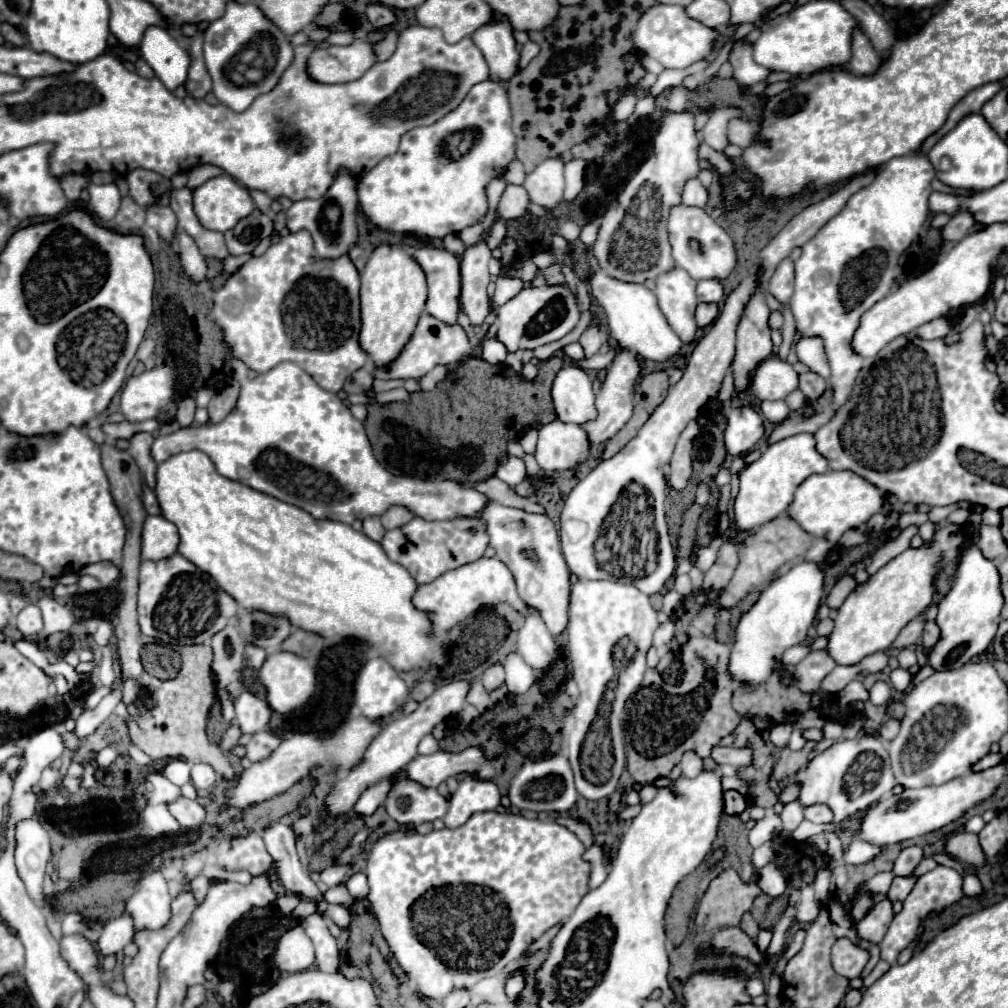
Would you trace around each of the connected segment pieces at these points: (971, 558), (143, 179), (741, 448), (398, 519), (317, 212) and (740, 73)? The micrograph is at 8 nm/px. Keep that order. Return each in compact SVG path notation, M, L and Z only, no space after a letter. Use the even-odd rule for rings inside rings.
M966 547L960 557L954 587L938 603L936 623L940 627L940 641L928 653L928 665L934 671L958 669L972 657L986 651L986 647L992 643L992 637L996 635L1002 605L1004 599L1000 597L1000 575L996 565L988 561L978 547Z
M136 169L128 173L128 187L130 187L130 197L140 205L140 207L150 207L154 203L160 203L160 197L150 193L150 185L162 183L168 187L168 179L158 175L156 171L146 171L146 169Z
M750 407L732 409L726 419L728 425L724 431L724 443L732 457L748 453L764 437L762 417Z
M390 507L390 509L380 517L380 521L382 521L384 529L396 529L396 527L400 527L400 525L406 525L412 517L414 517L414 515L408 513L408 509L404 509L404 507Z
M340 171L322 199L300 199L292 203L292 207L286 211L286 227L290 233L306 229L314 239L318 259L338 259L358 243L356 207L358 207L356 179L350 173Z
M744 39L734 41L732 51L728 55L728 61L730 61L732 69L734 69L734 79L740 85L750 87L754 83L766 81L766 77L772 73L768 67L762 67L752 59L752 45L748 45Z

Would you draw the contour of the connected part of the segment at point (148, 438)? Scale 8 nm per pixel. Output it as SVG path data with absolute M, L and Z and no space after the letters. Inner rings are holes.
M136 433L130 439L130 447L128 447L128 453L132 453L132 457L138 463L140 471L144 473L144 481L150 489L154 489L154 485L156 485L156 467L158 467L158 463L154 461L154 457L150 453L152 443L154 443L154 437L150 433Z

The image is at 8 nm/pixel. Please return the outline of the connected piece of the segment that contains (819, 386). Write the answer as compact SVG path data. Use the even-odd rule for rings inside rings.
M812 371L802 373L800 375L800 391L806 395L808 401L814 401L826 391L826 381L820 375L812 373Z

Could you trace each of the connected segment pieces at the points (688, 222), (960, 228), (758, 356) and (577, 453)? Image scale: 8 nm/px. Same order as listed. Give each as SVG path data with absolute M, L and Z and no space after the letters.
M678 205L676 209L672 209L668 219L668 235L676 265L688 271L688 275L696 281L700 279L724 281L738 265L738 253L732 237L720 225L716 225L714 219L704 209L686 207L686 205Z
M958 213L954 215L942 229L942 239L944 241L952 241L952 243L958 243L962 241L970 229L974 227L974 217L970 213Z
M756 293L746 305L736 331L736 357L730 367L736 393L744 393L748 389L750 375L754 373L756 365L772 355L768 317L770 307L766 305L766 297L762 293Z
M552 421L538 427L536 461L544 471L566 471L582 465L590 455L588 433L580 425Z

